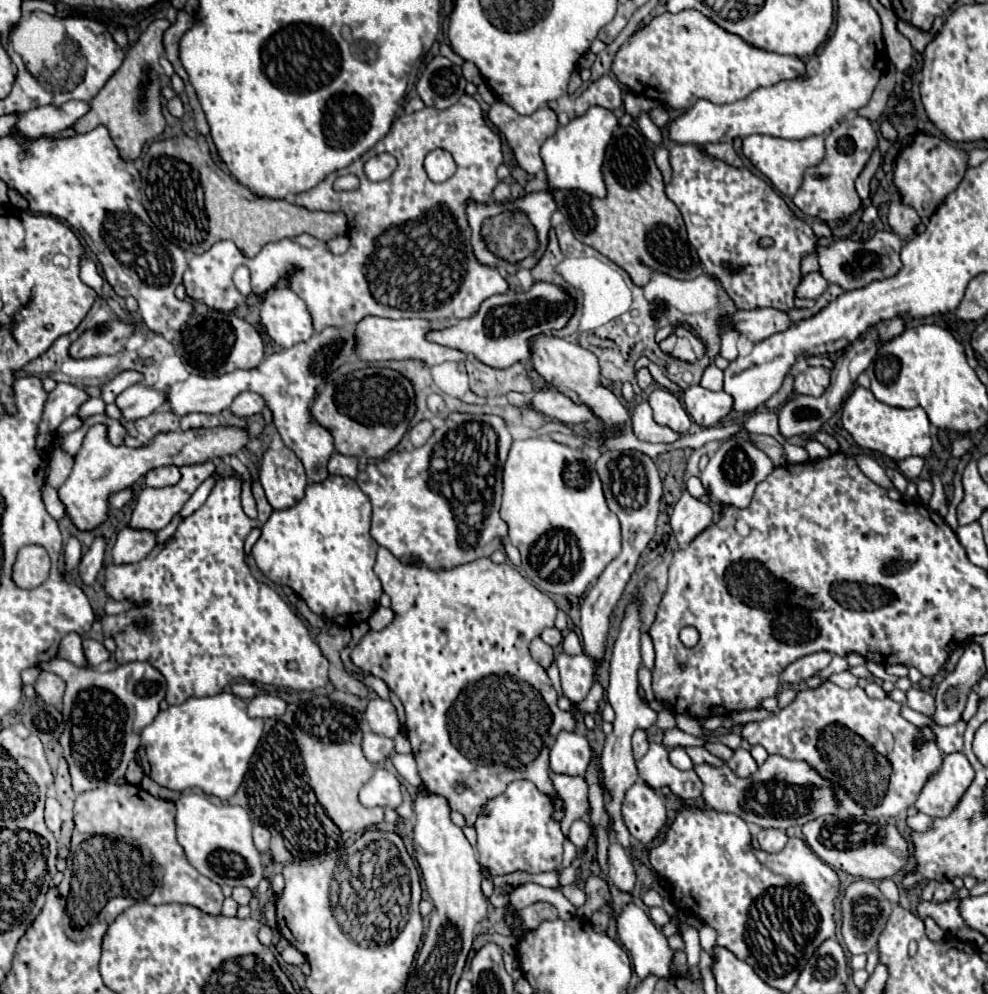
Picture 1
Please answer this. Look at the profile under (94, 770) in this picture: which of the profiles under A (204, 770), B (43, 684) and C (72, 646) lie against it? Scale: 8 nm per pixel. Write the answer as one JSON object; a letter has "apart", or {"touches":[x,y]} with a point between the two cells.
{"A":{"touches":[141,731]},"B":{"touches":[61,678]},"C":{"touches":[70,662]}}

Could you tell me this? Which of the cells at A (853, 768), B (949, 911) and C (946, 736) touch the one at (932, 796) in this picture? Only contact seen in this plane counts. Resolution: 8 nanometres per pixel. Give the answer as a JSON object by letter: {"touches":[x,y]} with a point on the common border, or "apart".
{"A":{"touches":[928,778]},"B":"apart","C":{"touches":[952,752]}}

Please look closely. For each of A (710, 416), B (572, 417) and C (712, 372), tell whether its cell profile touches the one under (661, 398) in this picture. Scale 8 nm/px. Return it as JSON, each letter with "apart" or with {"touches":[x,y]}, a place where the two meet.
{"A":{"touches":[686,410]},"B":"apart","C":"apart"}

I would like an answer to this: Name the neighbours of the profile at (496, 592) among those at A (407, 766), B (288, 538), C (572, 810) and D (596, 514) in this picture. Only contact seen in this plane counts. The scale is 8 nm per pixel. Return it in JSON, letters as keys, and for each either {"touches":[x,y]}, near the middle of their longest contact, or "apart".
{"A":{"touches":[416,767]},"B":{"touches":[375,571]},"C":{"touches":[555,787]},"D":{"touches":[533,583]}}

